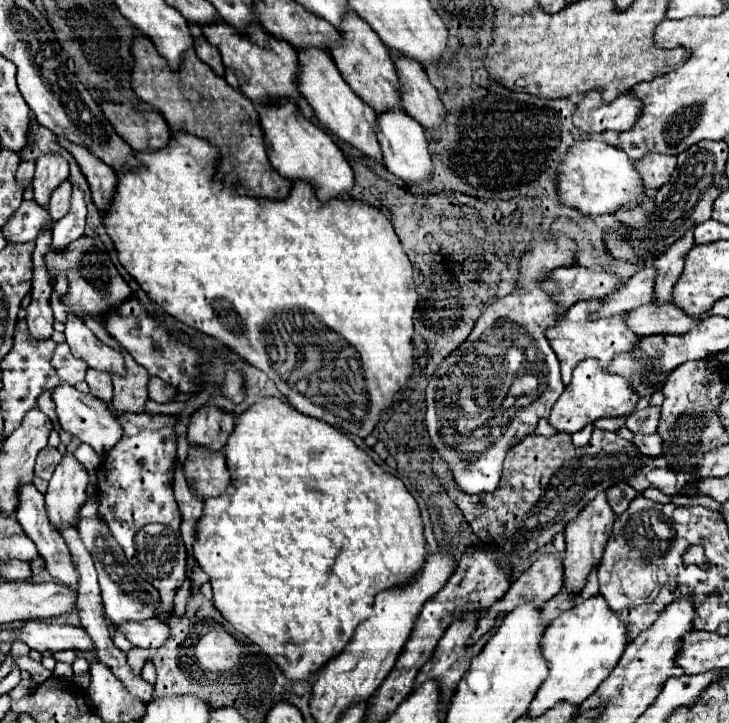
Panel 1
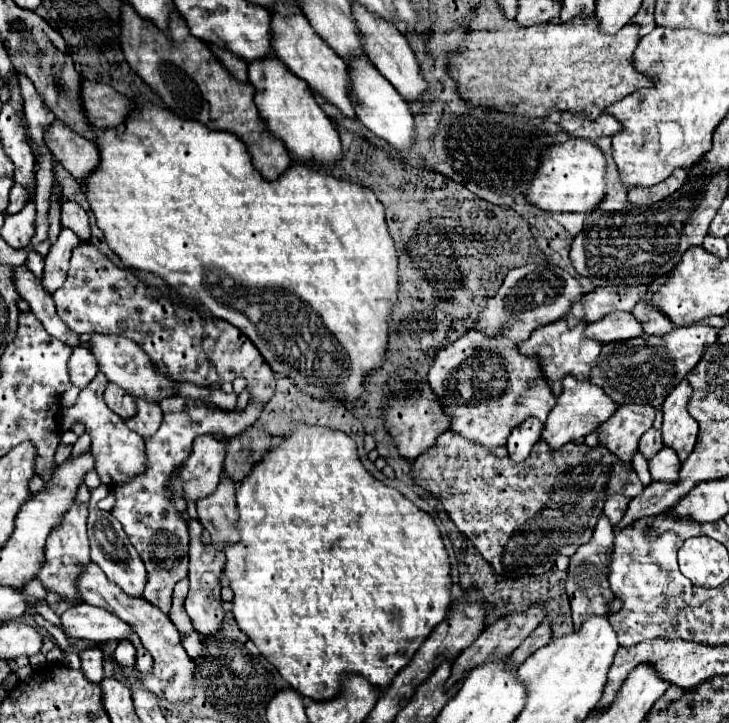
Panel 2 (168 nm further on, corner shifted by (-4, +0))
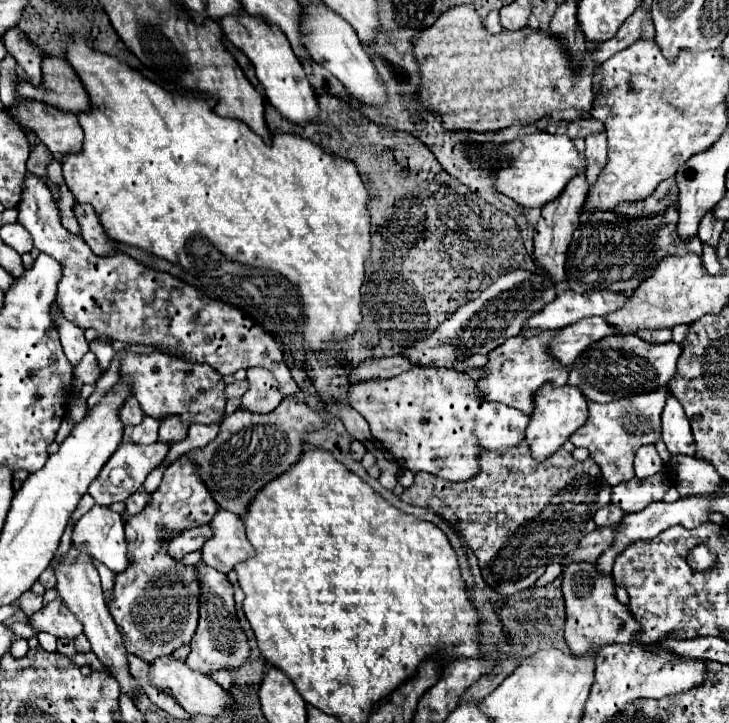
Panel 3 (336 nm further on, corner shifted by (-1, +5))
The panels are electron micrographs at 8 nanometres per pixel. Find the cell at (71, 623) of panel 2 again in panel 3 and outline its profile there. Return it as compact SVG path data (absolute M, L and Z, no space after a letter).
M54 599L52 603L44 605L36 615L32 615L30 625L36 631L46 631L54 637L66 639L76 639L82 633L82 623L60 599Z

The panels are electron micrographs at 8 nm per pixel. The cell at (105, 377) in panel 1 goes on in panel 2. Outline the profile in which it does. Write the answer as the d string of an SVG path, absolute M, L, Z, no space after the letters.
M113 382L107 384L107 390L105 390L105 404L115 410L117 416L121 416L123 420L129 420L135 416L135 400L131 394L127 394L123 388L115 386Z

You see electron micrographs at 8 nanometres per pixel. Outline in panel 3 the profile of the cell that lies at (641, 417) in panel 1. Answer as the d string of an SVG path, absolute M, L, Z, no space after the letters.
M644 445L636 451L636 459L634 459L634 473L638 479L646 479L656 475L660 469L664 467L664 461L660 459L660 455L656 453L654 445Z

